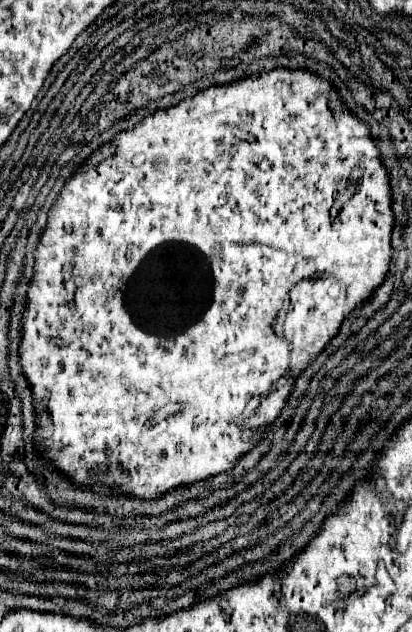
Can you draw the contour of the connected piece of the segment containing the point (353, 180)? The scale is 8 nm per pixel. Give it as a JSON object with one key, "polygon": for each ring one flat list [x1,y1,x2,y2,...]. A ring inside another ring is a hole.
{"polygon":[[273,68,265,70,257,76,223,84,223,86,211,86,207,90,197,92,195,96,181,100,175,106,155,110,153,114,147,114,141,122,135,126,121,130,115,134,115,138,109,144,103,144,101,150,95,150,85,162,79,166,79,170,67,180,61,194,57,196,55,204,49,208,47,214,47,226,39,234,39,244,35,246,35,266,33,266,33,278,25,292,25,306,23,306,23,324,21,324,21,342,19,342,19,362,21,362,21,374,25,376,31,392,33,392,33,406,35,406,35,436,33,436,33,450,35,454,45,462,49,470,59,470,59,474,67,476,71,484,85,486,95,492,101,492,103,486,111,488,111,482,123,482,123,494,131,494,131,498,155,498,155,494,167,494,181,486,191,486,195,482,213,478,217,474,229,472,235,468,235,464,253,450,259,444,259,426,271,426,279,414,287,408,289,394,293,392,297,376,301,376,311,362,325,350,331,338,337,336,339,326,343,320,357,308,361,308,367,300,373,298,373,292,383,284,389,262,391,262,391,230,393,230,395,216,391,214,391,186,387,186,387,170,383,170,383,162,379,162,379,150,375,150,375,142,367,138,367,126,363,122,355,122,347,110,343,110,343,102,339,104,339,92,331,88,319,74,313,74,309,70,291,70,291,68],[73,256,89,256,89,270,85,276,87,286,75,286,73,296,67,294,65,278,63,278,63,266,67,262,73,262]]}

